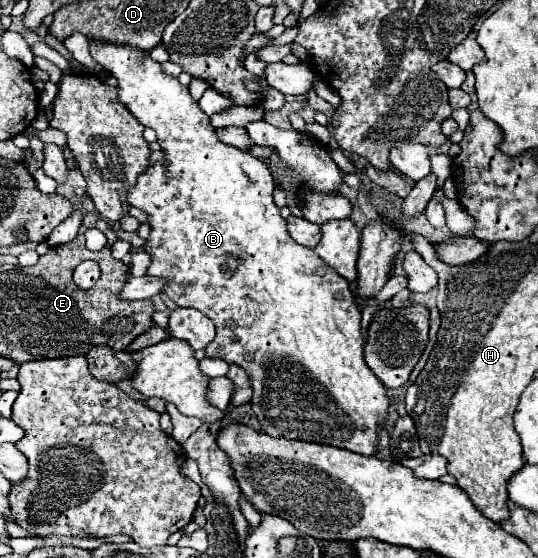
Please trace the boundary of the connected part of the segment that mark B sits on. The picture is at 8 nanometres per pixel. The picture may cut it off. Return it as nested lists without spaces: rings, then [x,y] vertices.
[[[92,40],[90,42],[90,54],[112,76],[118,78],[118,88],[120,88],[120,92],[118,92],[120,96],[118,98],[126,104],[128,110],[132,110],[132,114],[144,126],[150,126],[150,128],[156,130],[158,142],[160,142],[162,150],[166,152],[162,162],[152,164],[146,172],[142,172],[138,176],[136,186],[132,186],[130,194],[128,194],[128,204],[130,206],[142,208],[144,212],[150,214],[152,234],[146,240],[146,252],[152,256],[152,264],[150,264],[148,276],[164,276],[170,282],[164,292],[178,306],[196,308],[196,310],[206,314],[216,324],[218,336],[210,342],[210,346],[206,346],[206,356],[222,358],[228,364],[240,364],[240,366],[244,366],[248,370],[250,380],[252,380],[252,388],[254,388],[254,396],[252,396],[250,404],[252,404],[252,410],[256,412],[256,416],[258,416],[258,420],[262,424],[262,432],[266,432],[270,436],[292,438],[292,440],[330,444],[330,446],[346,448],[346,450],[362,454],[362,456],[374,456],[378,452],[378,444],[380,444],[380,438],[378,438],[380,428],[386,428],[390,398],[386,396],[384,384],[374,376],[374,372],[364,362],[364,338],[362,338],[362,332],[360,332],[360,320],[362,320],[360,308],[354,302],[354,296],[350,292],[350,284],[334,268],[330,268],[312,248],[296,244],[294,238],[288,234],[288,224],[280,216],[280,208],[274,204],[274,198],[272,198],[274,180],[272,180],[272,174],[268,170],[268,164],[258,160],[258,158],[254,158],[252,154],[248,154],[244,150],[238,150],[234,146],[228,146],[228,144],[220,142],[216,138],[216,130],[210,124],[210,116],[204,114],[200,110],[200,106],[192,100],[188,88],[182,86],[178,82],[178,78],[164,74],[160,64],[154,62],[148,52],[140,52],[138,48],[132,48],[132,46],[118,46],[118,44],[110,44],[110,42]]]

